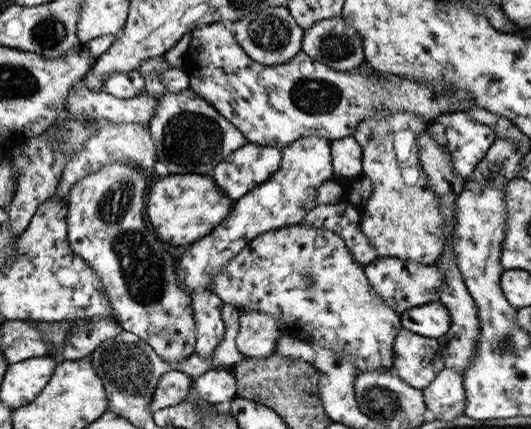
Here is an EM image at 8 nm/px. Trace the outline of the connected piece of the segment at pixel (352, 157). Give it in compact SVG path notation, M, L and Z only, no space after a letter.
M352 136L331 141L331 155L333 155L333 171L335 179L354 178L361 176L363 155L361 147Z

